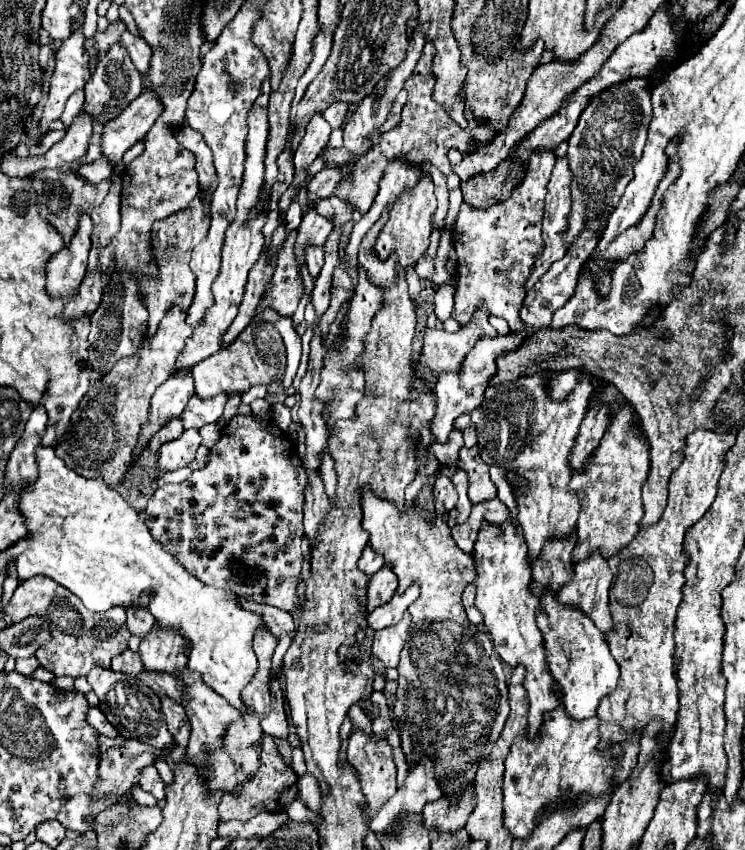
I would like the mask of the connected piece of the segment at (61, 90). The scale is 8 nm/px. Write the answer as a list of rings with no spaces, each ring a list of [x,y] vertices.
[[[81,28],[73,32],[71,38],[63,42],[63,46],[57,52],[57,62],[55,62],[55,72],[51,76],[51,88],[47,94],[47,104],[43,108],[43,118],[41,118],[41,130],[43,134],[49,132],[47,124],[53,120],[59,120],[65,108],[67,98],[85,86],[89,80],[89,64],[91,56],[85,52],[85,38],[81,34]]]

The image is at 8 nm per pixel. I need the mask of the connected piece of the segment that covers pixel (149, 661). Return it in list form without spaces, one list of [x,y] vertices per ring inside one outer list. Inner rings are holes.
[[[155,624],[147,638],[143,638],[139,654],[145,670],[163,670],[171,674],[175,670],[183,670],[187,664],[187,642],[179,632],[171,632],[171,628],[159,628],[159,624]]]

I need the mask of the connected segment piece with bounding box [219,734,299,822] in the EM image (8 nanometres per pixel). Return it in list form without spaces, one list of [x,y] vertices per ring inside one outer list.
[[[265,734],[263,740],[259,740],[257,748],[259,748],[261,768],[259,768],[259,772],[247,784],[243,784],[241,796],[229,796],[229,794],[223,796],[223,800],[219,804],[219,816],[221,816],[221,820],[241,820],[241,822],[247,822],[249,818],[257,816],[259,812],[269,812],[267,806],[265,806],[265,802],[279,802],[285,808],[287,804],[291,804],[297,798],[297,794],[299,794],[297,774],[293,772],[291,766],[287,766],[281,760],[273,738]]]

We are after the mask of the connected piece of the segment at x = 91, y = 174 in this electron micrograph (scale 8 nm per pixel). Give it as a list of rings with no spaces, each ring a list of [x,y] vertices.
[[[101,156],[95,162],[85,164],[80,167],[78,174],[86,178],[90,183],[99,183],[111,176],[113,169],[109,166],[109,162]]]

